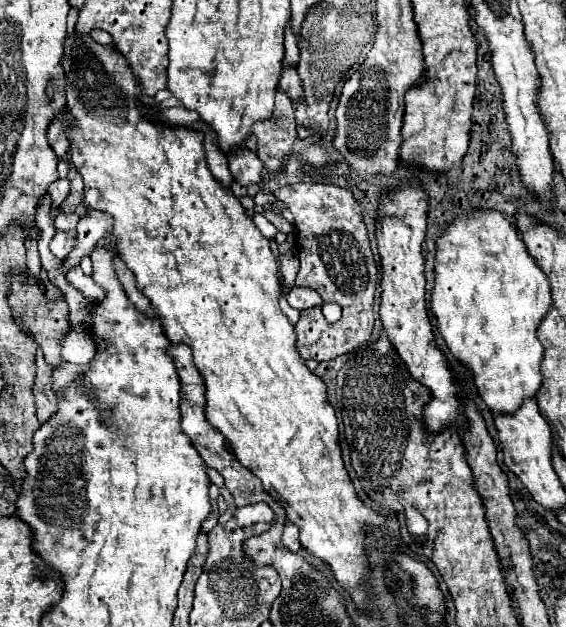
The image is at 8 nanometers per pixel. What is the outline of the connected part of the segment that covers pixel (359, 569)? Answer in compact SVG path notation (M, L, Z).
M70 32L66 36L64 42L64 58L62 58L62 66L64 66L64 94L66 94L66 104L64 104L64 112L70 114L78 124L76 126L68 126L66 136L70 140L70 158L74 168L82 174L84 178L84 202L88 208L92 210L100 210L112 216L112 238L116 242L116 248L120 252L120 258L126 262L126 266L134 272L136 276L136 286L138 290L150 298L152 306L156 308L160 322L164 326L166 336L170 338L170 342L182 342L188 344L192 348L194 354L194 364L200 370L200 374L204 376L206 382L206 418L210 420L210 424L214 424L214 428L218 428L226 440L230 442L230 446L234 448L234 454L238 458L238 462L242 466L246 466L254 476L258 476L264 484L264 490L282 502L282 506L288 512L288 520L296 526L300 526L300 542L304 546L304 550L308 550L310 554L324 558L332 570L336 580L340 582L340 586L352 596L354 604L358 608L366 608L366 594L364 588L360 588L360 582L366 578L368 574L368 558L364 554L364 530L368 526L382 526L384 518L378 516L376 512L372 512L368 506L362 504L362 500L356 496L354 492L354 484L344 468L342 462L342 452L340 452L340 444L338 444L338 422L336 422L336 414L334 408L330 406L328 398L326 398L326 384L306 368L304 360L298 356L296 350L296 334L294 334L294 326L290 324L290 320L282 314L278 298L280 298L280 280L278 280L278 260L274 258L272 250L270 250L270 240L266 240L260 230L256 228L256 224L252 222L252 218L246 214L244 206L240 204L240 200L232 194L232 190L224 188L210 172L208 162L206 162L206 152L204 152L204 134L196 132L192 128L184 128L184 126L164 126L158 124L152 116L150 116L150 106L138 100L138 94L142 94L138 80L132 74L130 64L126 62L124 56L120 56L114 48L114 44L102 46L96 40L92 40L90 34L80 34L80 32Z

